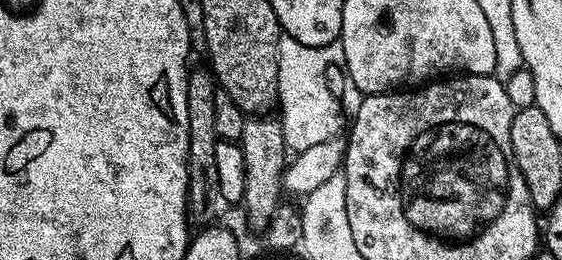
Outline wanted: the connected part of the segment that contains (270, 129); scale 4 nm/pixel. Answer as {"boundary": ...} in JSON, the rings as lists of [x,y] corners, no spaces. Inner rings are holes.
{"boundary":[[[273,117],[246,118],[243,137],[239,141],[243,149],[243,165],[247,173],[245,198],[243,208],[248,219],[248,226],[264,232],[277,207],[283,203],[283,184],[285,182],[285,169],[287,166],[287,148],[280,118]],[[286,155],[286,159],[285,159]]]}

